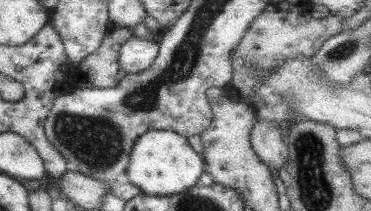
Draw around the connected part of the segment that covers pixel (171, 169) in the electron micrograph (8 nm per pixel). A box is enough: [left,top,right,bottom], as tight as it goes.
[127,130,204,195]

